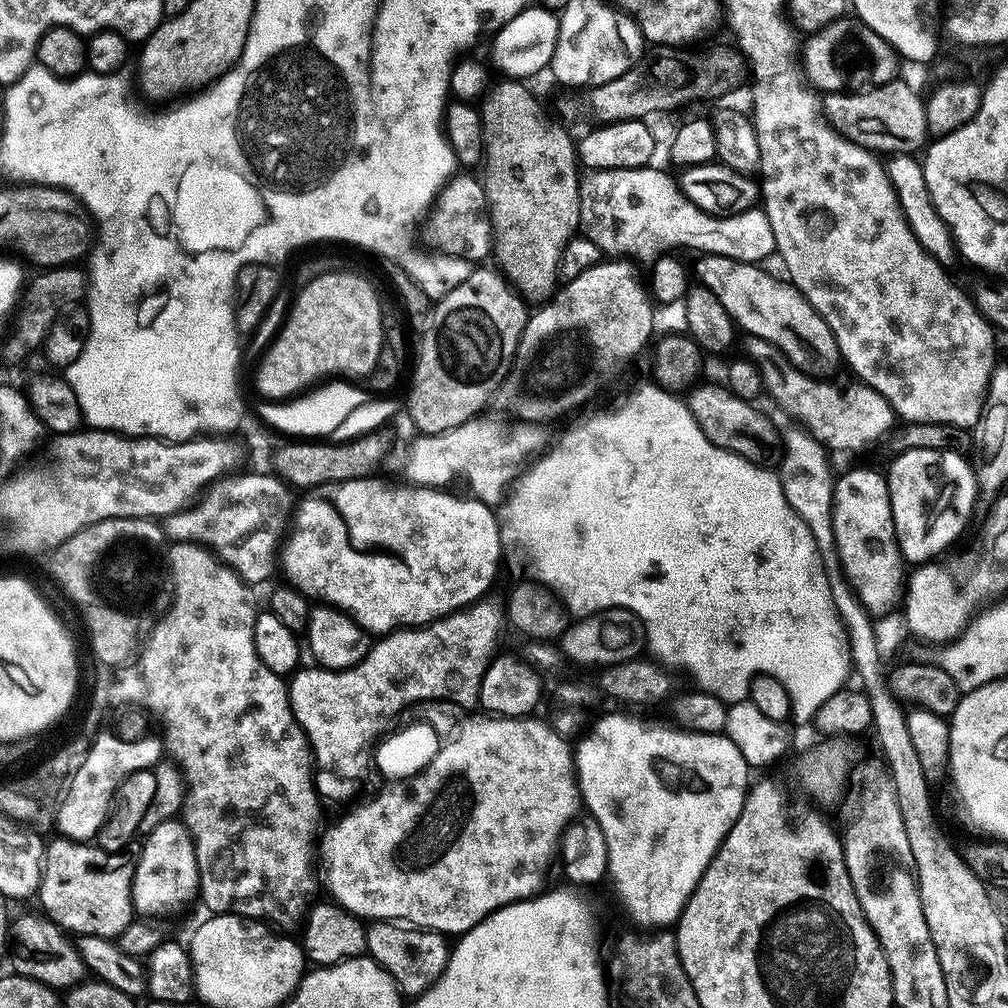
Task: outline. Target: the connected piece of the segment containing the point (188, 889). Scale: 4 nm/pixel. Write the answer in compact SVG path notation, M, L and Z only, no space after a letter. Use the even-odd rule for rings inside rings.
M173 818L154 826L152 832L147 833L144 849L140 852L140 860L135 861L136 873L132 879L132 907L135 915L140 918L156 918L152 916L172 916L179 908L184 908L193 899L197 899L200 891L200 875L192 836L188 827L179 819Z

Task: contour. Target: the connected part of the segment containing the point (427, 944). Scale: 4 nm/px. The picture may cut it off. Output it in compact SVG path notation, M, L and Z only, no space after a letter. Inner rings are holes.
M372 922L367 925L367 955L377 960L394 978L401 993L415 998L444 973L450 955L450 944L439 932L415 926L401 926L396 922Z

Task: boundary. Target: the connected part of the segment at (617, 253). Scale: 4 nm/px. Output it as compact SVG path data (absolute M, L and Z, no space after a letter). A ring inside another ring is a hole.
M649 166L647 168L635 168L634 170L602 170L601 172L589 171L587 175L583 177L580 181L580 228L582 229L583 235L586 235L590 238L590 242L594 242L600 247L601 253L608 258L631 258L633 261L636 260L645 260L645 262L651 262L656 259L657 256L661 254L671 253L673 250L680 250L676 248L693 248L696 251L696 254L707 254L709 256L725 256L726 258L734 258L735 260L745 260L747 264L755 264L757 262L764 262L764 259L769 255L770 257L775 253L776 243L774 242L774 230L770 230L770 218L766 218L763 207L753 206L748 208L744 212L733 212L731 214L713 214L710 212L703 212L696 203L690 198L686 198L686 194L680 190L680 185L675 179L672 180L663 172L662 169L656 168L657 166Z

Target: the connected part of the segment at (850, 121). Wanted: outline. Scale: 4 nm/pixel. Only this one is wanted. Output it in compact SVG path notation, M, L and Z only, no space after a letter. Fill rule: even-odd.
M904 78L888 84L865 87L865 92L845 90L825 95L822 113L825 120L850 142L877 154L916 154L929 139L925 101Z

